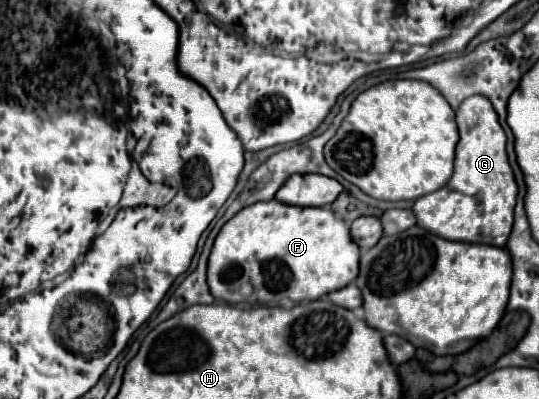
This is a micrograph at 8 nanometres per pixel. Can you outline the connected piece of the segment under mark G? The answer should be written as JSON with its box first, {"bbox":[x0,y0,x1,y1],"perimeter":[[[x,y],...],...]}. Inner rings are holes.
{"bbox":[413,95,517,247],"perimeter":[[[471,95],[461,103],[461,107],[457,109],[457,125],[461,139],[457,143],[453,177],[439,191],[423,195],[415,201],[413,211],[417,217],[417,225],[449,241],[469,241],[503,247],[513,227],[513,209],[517,199],[517,183],[505,151],[505,131],[491,101],[483,95]],[[471,197],[477,199],[479,213],[471,213]]]}

